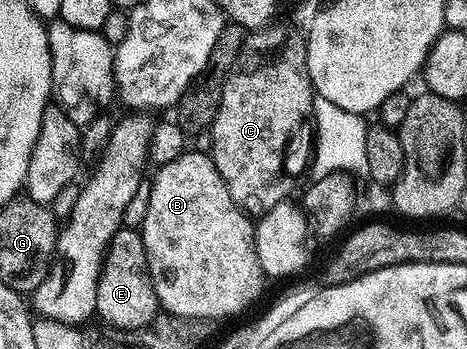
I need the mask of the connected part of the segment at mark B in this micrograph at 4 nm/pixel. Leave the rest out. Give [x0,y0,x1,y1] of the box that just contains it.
[139,151,267,319]

